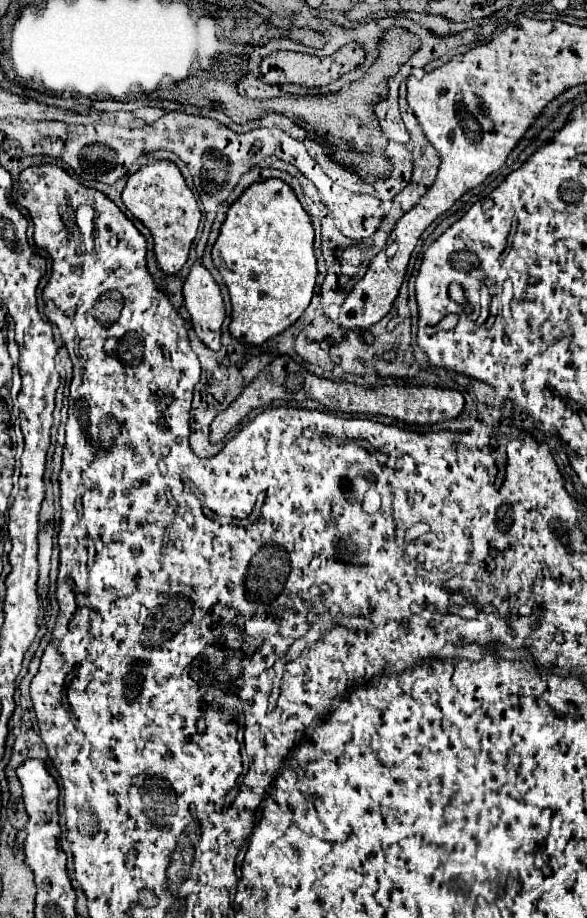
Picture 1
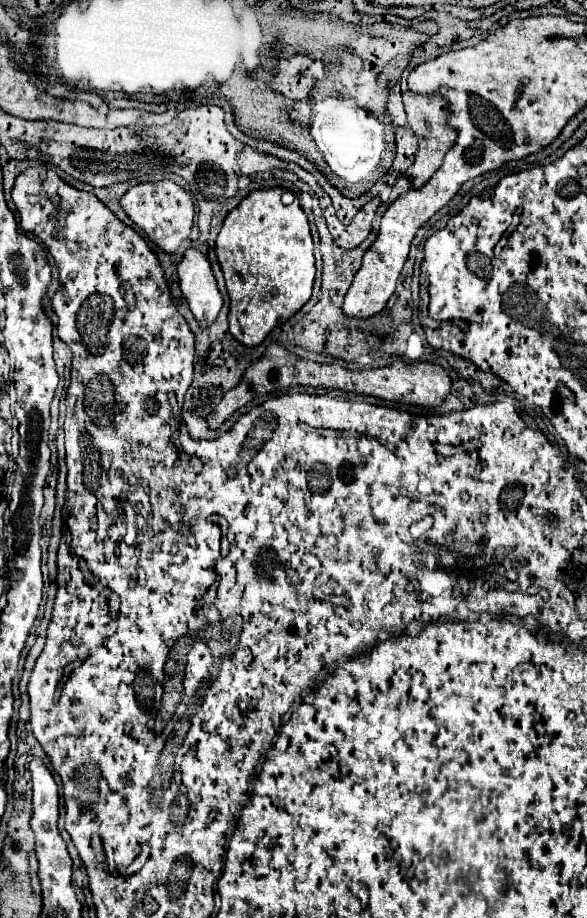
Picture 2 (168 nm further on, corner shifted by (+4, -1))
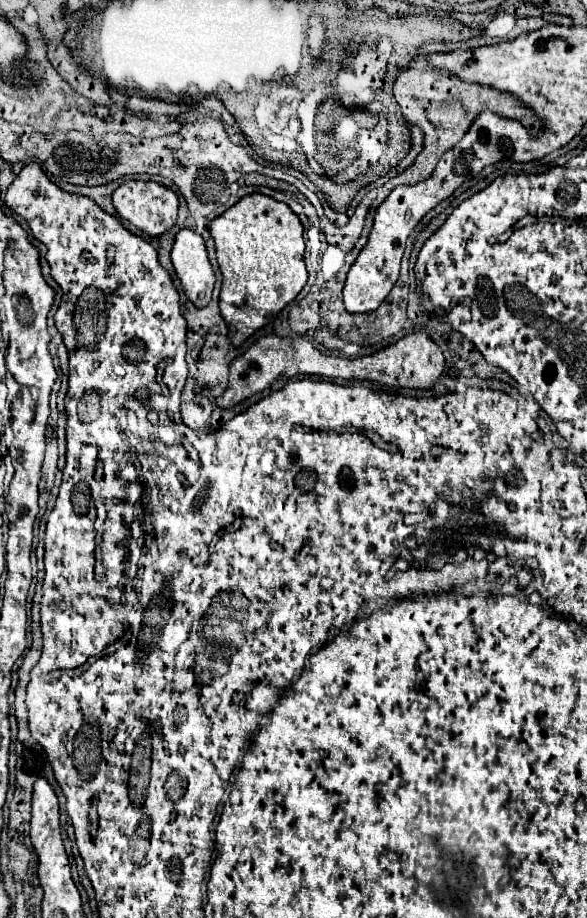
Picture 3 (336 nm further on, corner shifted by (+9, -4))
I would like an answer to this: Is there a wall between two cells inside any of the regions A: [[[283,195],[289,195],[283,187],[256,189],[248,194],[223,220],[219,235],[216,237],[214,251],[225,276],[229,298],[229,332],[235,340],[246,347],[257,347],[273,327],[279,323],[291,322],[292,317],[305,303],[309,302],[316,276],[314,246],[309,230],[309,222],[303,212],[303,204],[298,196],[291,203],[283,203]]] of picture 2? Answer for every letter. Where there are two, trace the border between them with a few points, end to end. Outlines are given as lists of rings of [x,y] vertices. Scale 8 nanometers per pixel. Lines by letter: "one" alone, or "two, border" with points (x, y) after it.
A: one

